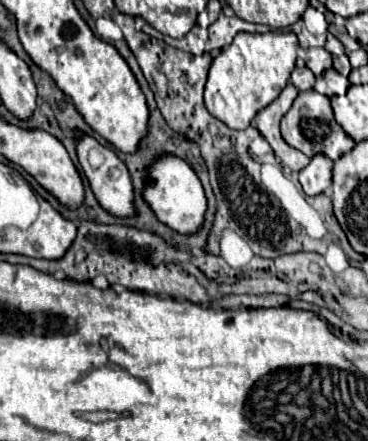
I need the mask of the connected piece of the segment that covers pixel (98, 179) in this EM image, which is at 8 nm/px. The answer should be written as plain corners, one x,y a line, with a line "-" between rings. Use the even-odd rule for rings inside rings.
77,135
79,137
79,143
77,143
77,155
79,155
79,163
89,179
89,185
99,201
99,205
113,217
121,217
121,219
129,219
129,217
135,217
137,211
135,211
135,195
133,195
133,183
131,183
131,177
129,177
129,171
125,167
125,163
115,155
115,151
103,147
97,143
97,139
89,137
89,135
-
91,149
99,149
103,155
105,155
105,161
99,169
93,169
89,167
89,151

